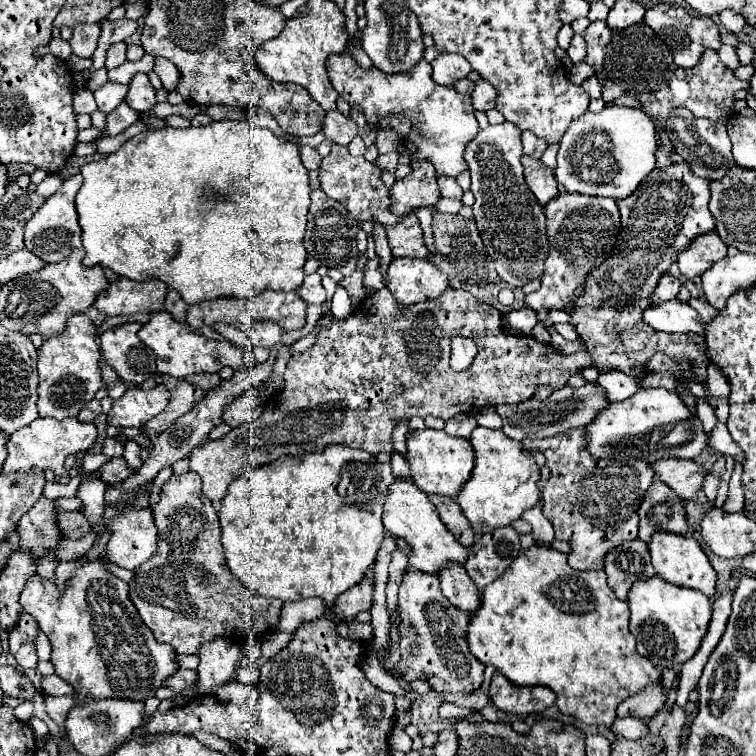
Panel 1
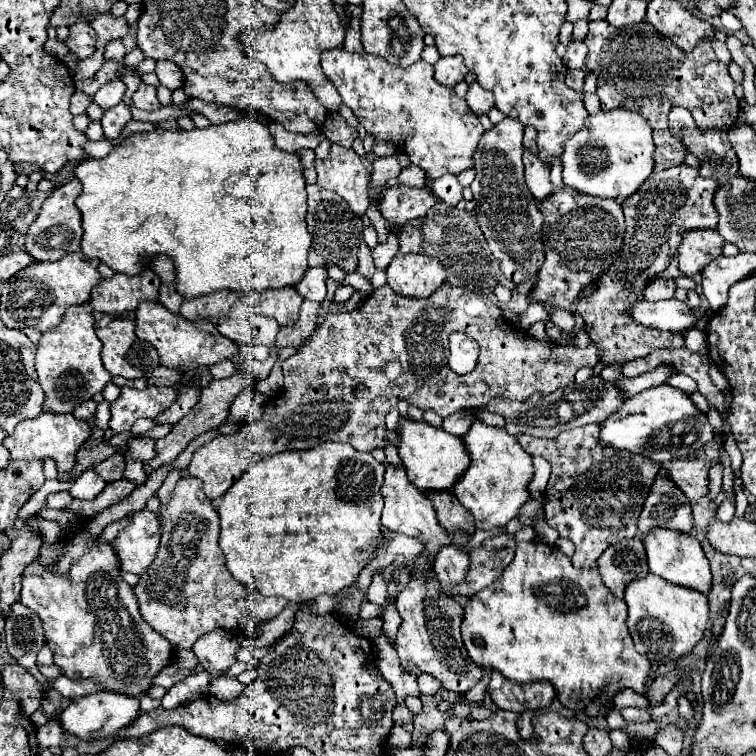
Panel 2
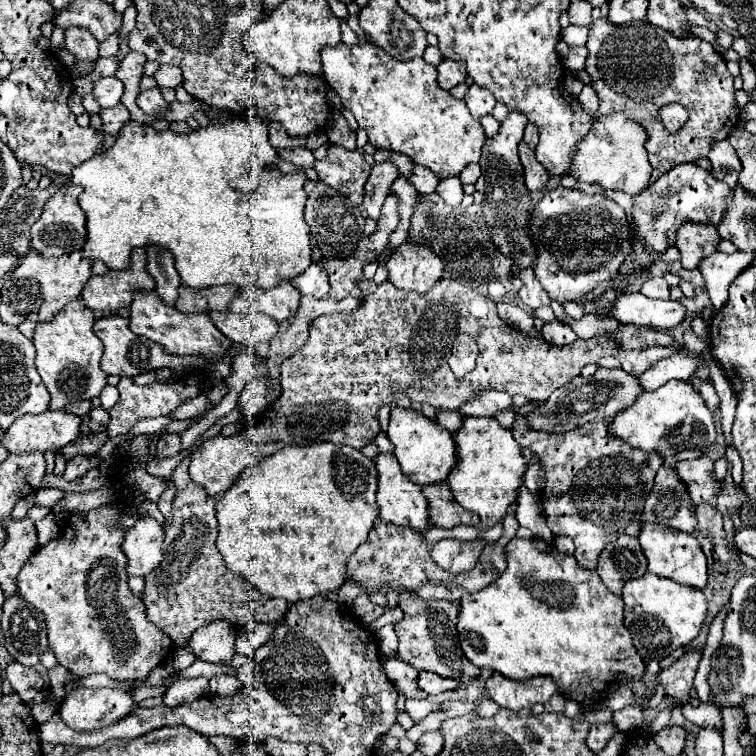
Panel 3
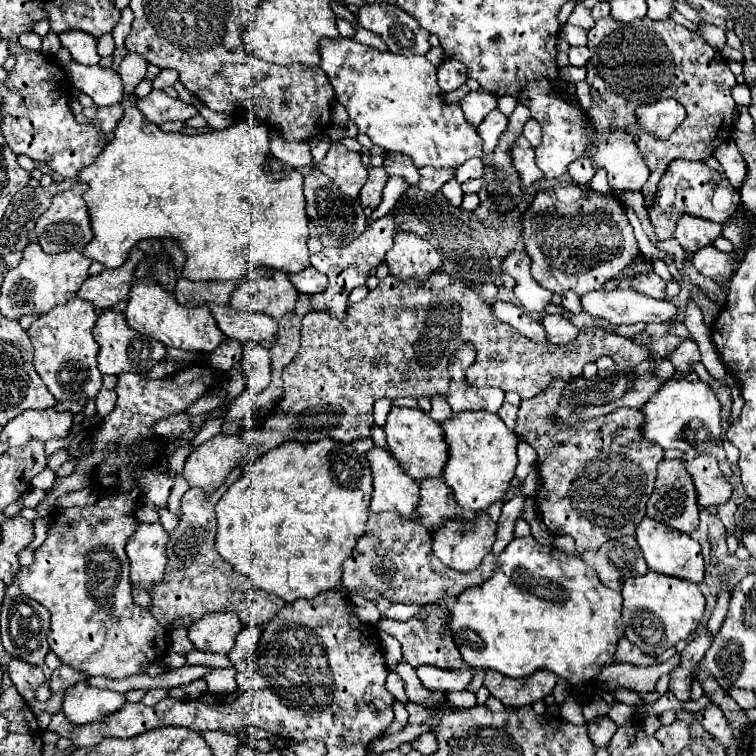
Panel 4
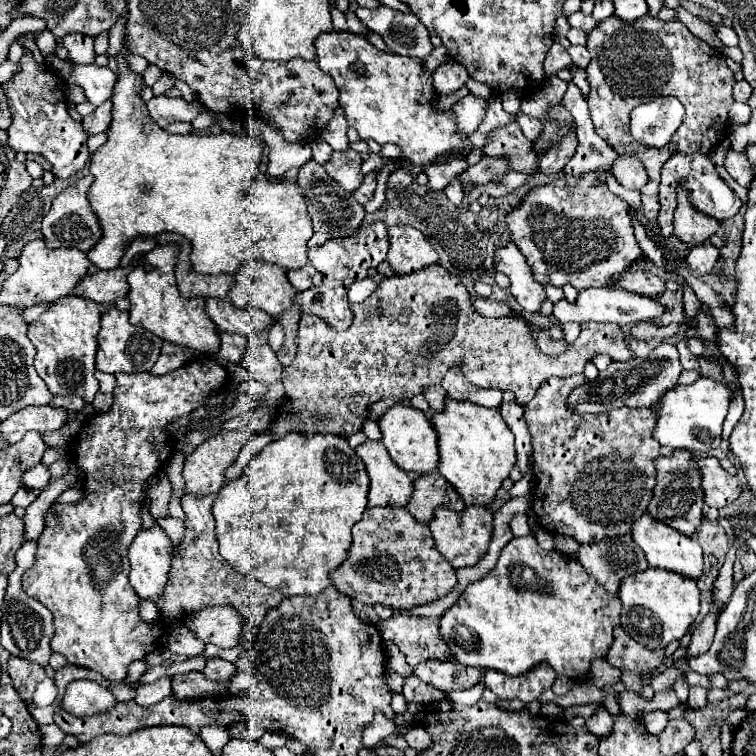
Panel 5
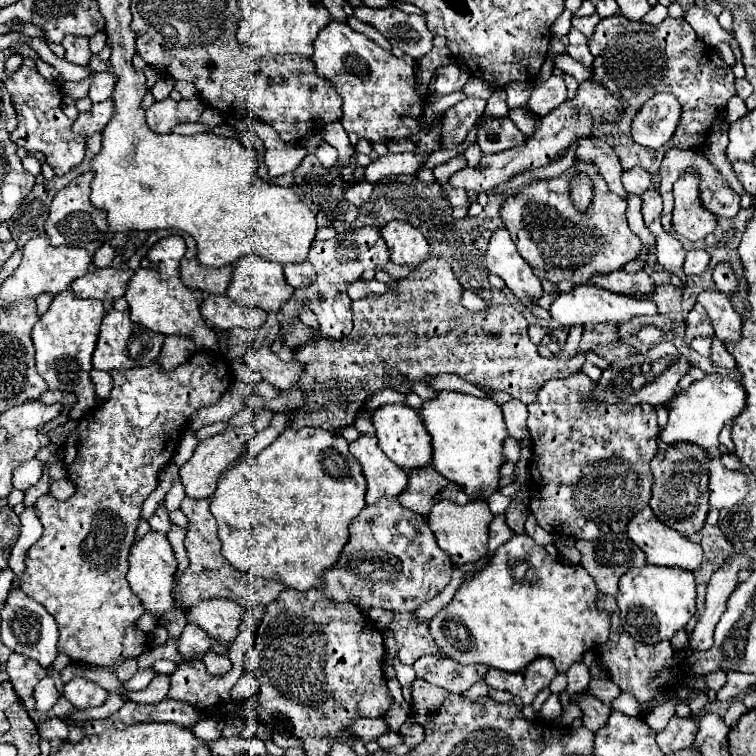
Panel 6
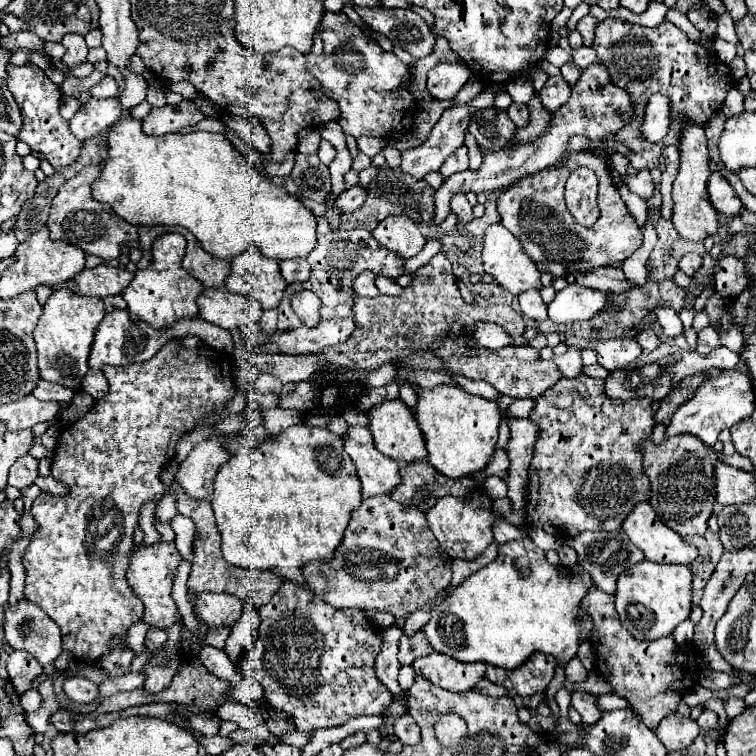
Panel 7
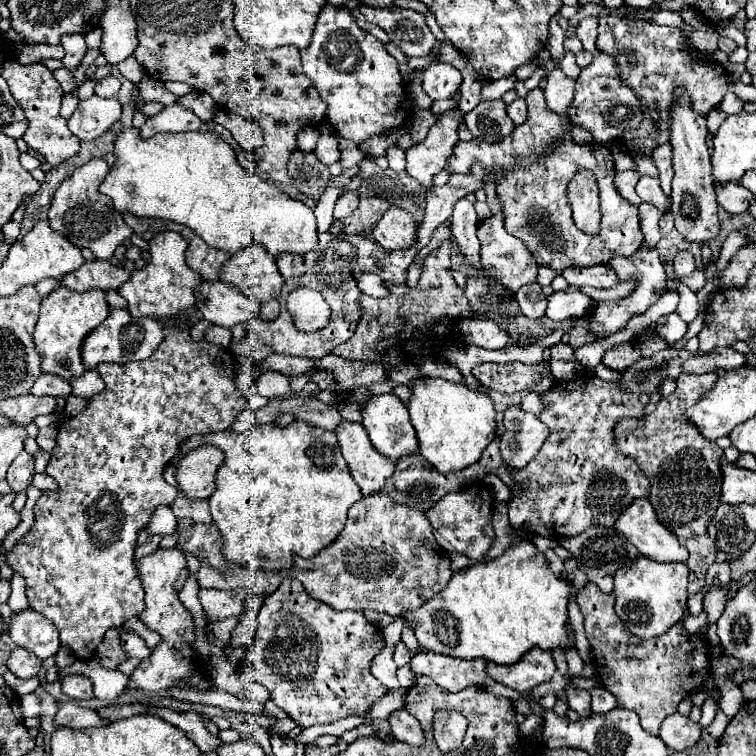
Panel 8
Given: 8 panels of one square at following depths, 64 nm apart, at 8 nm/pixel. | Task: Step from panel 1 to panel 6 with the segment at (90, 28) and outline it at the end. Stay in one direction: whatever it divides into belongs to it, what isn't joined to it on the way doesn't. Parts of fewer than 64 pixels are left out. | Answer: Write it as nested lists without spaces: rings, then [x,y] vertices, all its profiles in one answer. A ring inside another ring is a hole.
[[[66,36],[62,40],[62,46],[66,48],[66,60],[68,62],[74,62],[78,66],[88,66],[90,62],[90,46],[88,46],[88,38],[84,36]]]

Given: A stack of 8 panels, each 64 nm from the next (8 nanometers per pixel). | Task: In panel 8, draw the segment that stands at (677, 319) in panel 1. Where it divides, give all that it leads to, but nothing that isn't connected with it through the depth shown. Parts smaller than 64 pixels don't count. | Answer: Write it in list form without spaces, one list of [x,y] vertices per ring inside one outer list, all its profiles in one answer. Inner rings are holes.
[[[568,286],[566,290],[554,292],[548,298],[546,316],[554,322],[564,322],[570,318],[584,318],[590,314],[590,296],[586,296],[580,288]]]

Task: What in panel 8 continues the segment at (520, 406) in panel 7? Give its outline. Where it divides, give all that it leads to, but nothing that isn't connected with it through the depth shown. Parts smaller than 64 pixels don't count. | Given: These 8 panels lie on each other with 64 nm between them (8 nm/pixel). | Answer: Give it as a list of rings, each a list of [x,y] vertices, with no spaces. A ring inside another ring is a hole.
[[[528,392],[528,394],[522,398],[522,402],[520,402],[520,408],[522,408],[524,412],[532,412],[532,414],[538,414],[538,412],[542,412],[542,408],[544,408],[544,404],[542,404],[542,394]]]

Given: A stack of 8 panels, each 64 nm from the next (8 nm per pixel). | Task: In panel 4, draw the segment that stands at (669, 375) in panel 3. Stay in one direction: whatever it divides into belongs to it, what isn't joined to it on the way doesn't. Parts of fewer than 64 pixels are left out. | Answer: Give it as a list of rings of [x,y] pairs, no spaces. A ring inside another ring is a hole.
[[[684,340],[672,354],[670,360],[674,364],[674,376],[672,378],[684,378],[686,376],[686,364],[700,362],[700,350],[694,340]]]

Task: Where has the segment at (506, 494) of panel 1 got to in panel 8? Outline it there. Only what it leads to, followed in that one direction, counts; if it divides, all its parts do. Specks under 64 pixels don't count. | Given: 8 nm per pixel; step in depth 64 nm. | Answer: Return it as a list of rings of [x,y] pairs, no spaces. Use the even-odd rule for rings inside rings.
[[[442,378],[412,382],[408,410],[420,440],[420,454],[444,474],[476,464],[486,446],[496,438],[496,410],[492,400],[486,394],[472,392],[464,384],[452,384]]]

